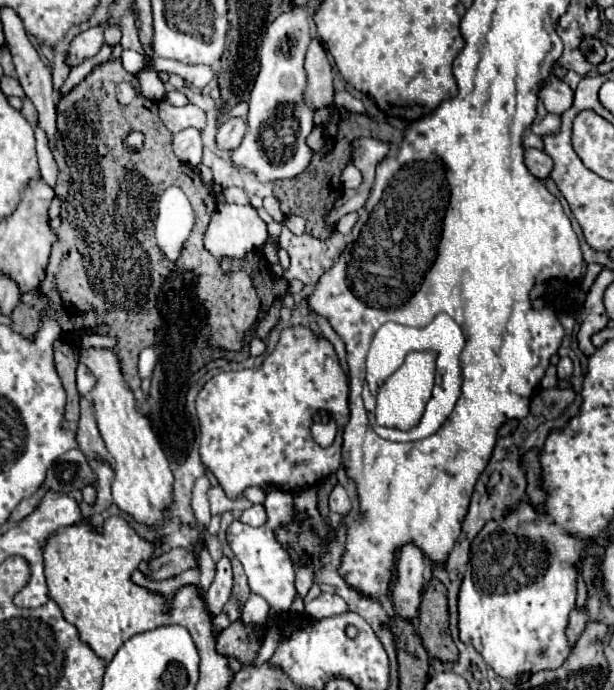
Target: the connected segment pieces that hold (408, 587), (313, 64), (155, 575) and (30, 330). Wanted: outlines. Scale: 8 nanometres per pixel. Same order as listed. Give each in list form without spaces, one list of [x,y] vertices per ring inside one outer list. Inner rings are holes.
[[[406,543],[398,557],[398,577],[392,589],[392,605],[396,615],[414,621],[424,587],[424,553],[414,543]]]
[[[312,39],[310,47],[308,47],[304,69],[308,75],[308,83],[304,89],[304,103],[312,111],[318,111],[322,107],[332,107],[334,105],[332,67],[330,67],[324,47],[320,45],[318,39]]]
[[[184,547],[178,549],[170,549],[168,553],[162,553],[160,557],[152,559],[148,565],[144,565],[144,573],[146,577],[154,579],[154,581],[162,581],[174,575],[180,575],[188,569],[194,569],[198,563],[196,553]]]
[[[18,303],[16,309],[12,311],[12,329],[16,329],[18,333],[24,333],[26,337],[32,337],[40,327],[38,317],[40,317],[40,311],[32,309],[26,303]]]

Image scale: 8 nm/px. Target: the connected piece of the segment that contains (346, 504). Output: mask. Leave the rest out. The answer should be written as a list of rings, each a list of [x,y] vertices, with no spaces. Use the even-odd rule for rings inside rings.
[[[336,485],[332,489],[332,495],[330,495],[330,509],[336,511],[336,513],[350,513],[352,511],[352,501],[346,493],[346,489],[342,485]]]

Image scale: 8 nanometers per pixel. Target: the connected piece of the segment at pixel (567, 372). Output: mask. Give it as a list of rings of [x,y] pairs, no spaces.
[[[569,357],[560,358],[556,368],[559,380],[568,380],[573,374],[573,363]]]

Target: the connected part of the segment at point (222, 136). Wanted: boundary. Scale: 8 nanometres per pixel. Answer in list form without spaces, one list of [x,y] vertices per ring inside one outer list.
[[[228,117],[218,133],[216,133],[216,143],[220,149],[236,149],[240,141],[244,139],[244,133],[248,129],[248,123],[242,117]]]

